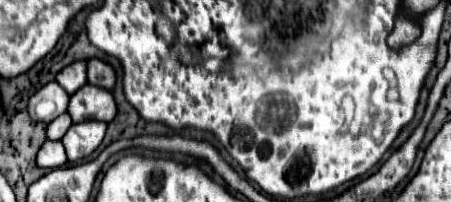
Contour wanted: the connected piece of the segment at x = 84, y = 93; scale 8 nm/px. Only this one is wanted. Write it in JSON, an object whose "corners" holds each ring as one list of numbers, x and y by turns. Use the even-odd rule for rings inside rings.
{"corners":[[83,85,77,93,71,95,67,113,71,115,73,123,81,121,111,121,117,115,117,105,113,95,107,89]]}

